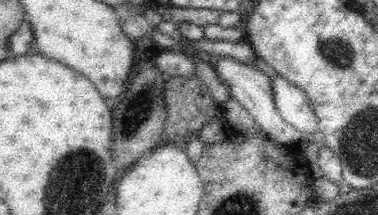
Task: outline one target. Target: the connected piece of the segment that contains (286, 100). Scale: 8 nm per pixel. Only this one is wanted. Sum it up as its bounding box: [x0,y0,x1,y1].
[273,75,320,138]

